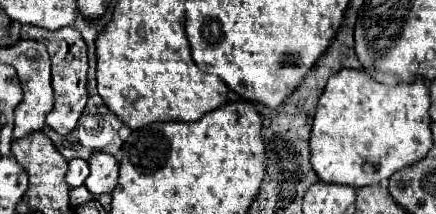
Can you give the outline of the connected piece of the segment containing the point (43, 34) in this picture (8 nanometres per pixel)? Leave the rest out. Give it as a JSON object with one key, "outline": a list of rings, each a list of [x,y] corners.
{"outline":[[[70,24],[68,28],[60,28],[60,30],[44,30],[44,28],[36,28],[36,26],[22,26],[22,38],[24,40],[38,40],[46,46],[50,60],[52,60],[52,88],[54,88],[54,110],[46,116],[46,126],[52,128],[54,132],[66,136],[68,132],[72,132],[78,124],[78,118],[88,102],[88,58],[86,58],[86,44],[82,40],[82,34],[76,30],[74,24]]]}

